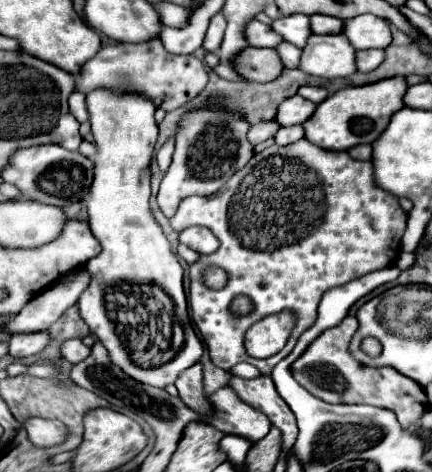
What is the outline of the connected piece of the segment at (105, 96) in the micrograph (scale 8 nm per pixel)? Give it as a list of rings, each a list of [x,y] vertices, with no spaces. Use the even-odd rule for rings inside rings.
[[[95,89],[87,95],[89,123],[95,137],[97,155],[95,181],[89,193],[89,225],[101,241],[99,257],[87,261],[85,269],[91,273],[91,283],[79,297],[79,315],[89,325],[91,333],[105,345],[111,361],[119,365],[135,381],[155,387],[175,383],[179,373],[195,365],[203,355],[203,345],[197,339],[187,313],[187,299],[183,291],[183,267],[177,261],[169,241],[149,211],[149,161],[157,141],[155,105],[143,93],[113,93],[111,89]]]

